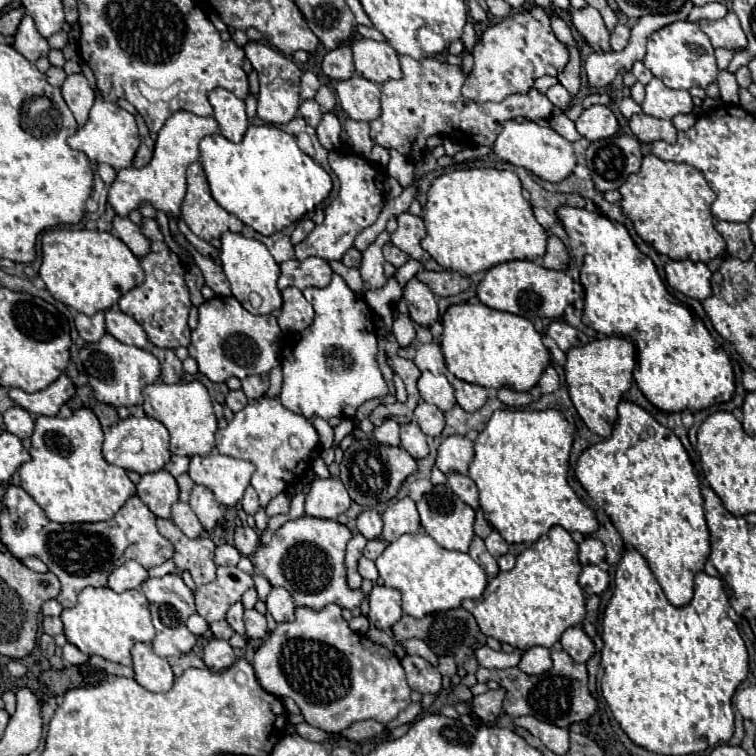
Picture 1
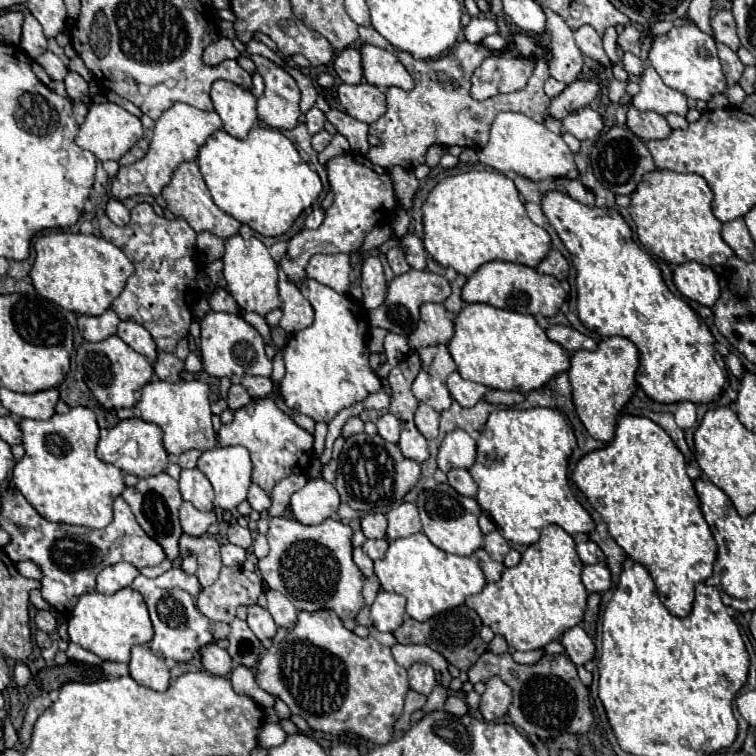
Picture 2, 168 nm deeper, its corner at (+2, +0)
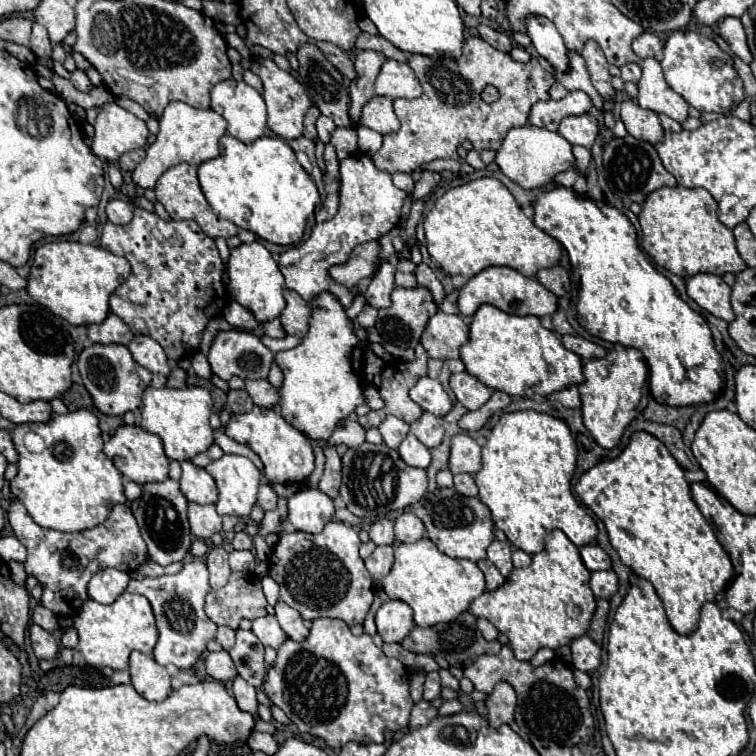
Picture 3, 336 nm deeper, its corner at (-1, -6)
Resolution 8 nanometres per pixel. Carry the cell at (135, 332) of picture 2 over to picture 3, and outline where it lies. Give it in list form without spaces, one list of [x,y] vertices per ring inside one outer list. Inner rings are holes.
[[[137,334],[129,344],[127,344],[129,352],[133,354],[133,358],[147,370],[169,376],[169,364],[167,364],[167,356],[163,352],[163,348],[159,346],[159,342],[155,342],[149,336]]]

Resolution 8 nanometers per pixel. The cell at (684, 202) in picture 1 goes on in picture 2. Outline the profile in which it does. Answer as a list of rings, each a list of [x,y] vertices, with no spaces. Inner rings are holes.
[[[670,170],[648,172],[630,200],[632,204],[628,210],[636,224],[638,240],[660,260],[670,264],[698,262],[704,266],[718,266],[734,256],[732,248],[722,240],[722,222],[712,214],[714,194],[702,176],[676,174]]]

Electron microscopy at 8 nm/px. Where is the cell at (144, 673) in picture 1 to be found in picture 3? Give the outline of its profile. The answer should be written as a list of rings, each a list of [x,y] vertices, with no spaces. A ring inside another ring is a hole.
[[[133,652],[129,658],[129,672],[135,690],[153,702],[163,702],[171,692],[171,676],[165,666],[157,664],[151,654]]]

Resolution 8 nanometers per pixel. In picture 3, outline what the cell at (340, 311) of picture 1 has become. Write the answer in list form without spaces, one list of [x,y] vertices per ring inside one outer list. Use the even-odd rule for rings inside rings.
[[[319,292],[311,300],[309,334],[299,346],[275,354],[275,362],[281,366],[285,376],[279,390],[281,414],[291,426],[309,434],[313,440],[327,440],[339,420],[365,404],[365,394],[357,374],[361,372],[359,362],[363,358],[353,358],[357,346],[363,346],[363,342],[357,338],[355,324],[347,318],[339,298],[331,292]]]

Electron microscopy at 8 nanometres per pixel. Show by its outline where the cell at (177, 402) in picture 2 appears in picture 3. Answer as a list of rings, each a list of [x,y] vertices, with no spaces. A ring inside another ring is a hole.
[[[149,386],[143,392],[143,408],[141,408],[141,428],[145,428],[147,432],[153,432],[157,436],[161,436],[163,446],[165,446],[165,454],[169,460],[191,460],[195,454],[199,452],[207,452],[213,444],[213,428],[209,424],[209,416],[211,416],[211,394],[209,390],[201,388],[201,386],[193,386],[193,388],[153,388]]]

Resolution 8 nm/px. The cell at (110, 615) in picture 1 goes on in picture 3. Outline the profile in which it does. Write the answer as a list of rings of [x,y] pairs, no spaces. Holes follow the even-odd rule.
[[[123,592],[113,604],[99,604],[95,600],[87,600],[79,614],[73,618],[73,626],[79,634],[77,650],[83,654],[86,662],[97,668],[113,668],[125,670],[129,662],[129,654],[139,650],[143,654],[151,654],[157,644],[157,628],[151,604],[141,594]]]

